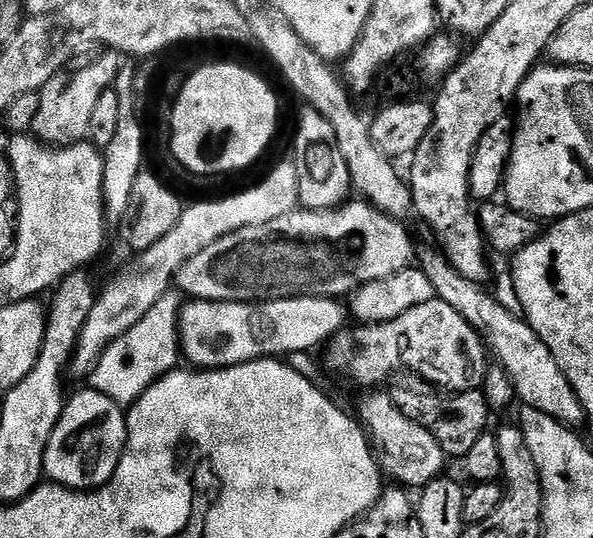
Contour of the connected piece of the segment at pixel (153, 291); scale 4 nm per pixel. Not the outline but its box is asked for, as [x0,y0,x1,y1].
[70,162,300,380]

